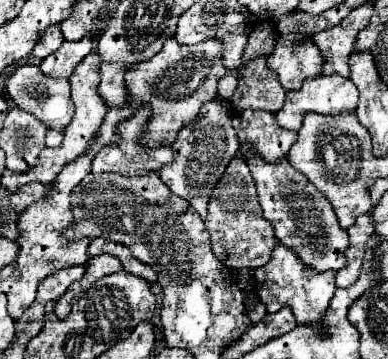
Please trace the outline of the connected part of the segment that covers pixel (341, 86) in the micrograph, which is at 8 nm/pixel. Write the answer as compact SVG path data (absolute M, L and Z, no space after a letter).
M321 75L321 77L315 77L315 79L307 79L303 83L303 87L299 91L287 91L287 99L285 99L285 105L283 109L277 113L277 123L283 127L283 129L291 129L291 131L297 131L301 127L301 121L303 121L303 115L307 111L315 111L315 113L323 113L323 115L331 115L331 113L343 113L343 111L355 111L357 107L357 89L355 85L341 77L341 75Z

